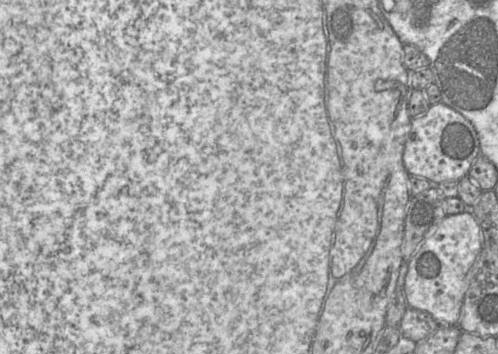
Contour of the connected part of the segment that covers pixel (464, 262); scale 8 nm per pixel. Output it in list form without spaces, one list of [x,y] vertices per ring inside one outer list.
[[[470,210],[445,216],[430,229],[408,262],[404,283],[408,307],[429,313],[439,325],[458,326],[469,271],[482,249],[481,229]]]

